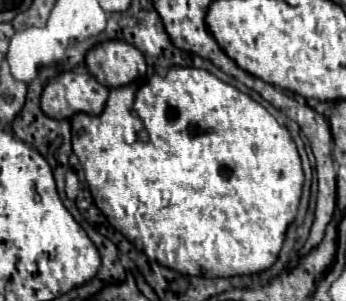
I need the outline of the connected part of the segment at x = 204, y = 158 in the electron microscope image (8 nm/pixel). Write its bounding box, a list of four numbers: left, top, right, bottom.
[71,66,303,278]

